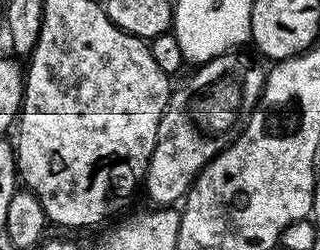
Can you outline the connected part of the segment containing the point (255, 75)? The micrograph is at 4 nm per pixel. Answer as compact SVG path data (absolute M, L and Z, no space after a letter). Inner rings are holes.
M234 49L226 55L217 55L209 63L200 64L193 75L181 88L174 90L169 96L169 104L159 121L155 149L151 153L149 168L145 171L143 191L149 194L150 204L165 209L177 205L184 200L189 187L197 180L197 174L208 165L218 153L228 147L245 127L249 114L255 110L261 100L261 91L265 87L266 68L260 67L255 60L241 49Z

